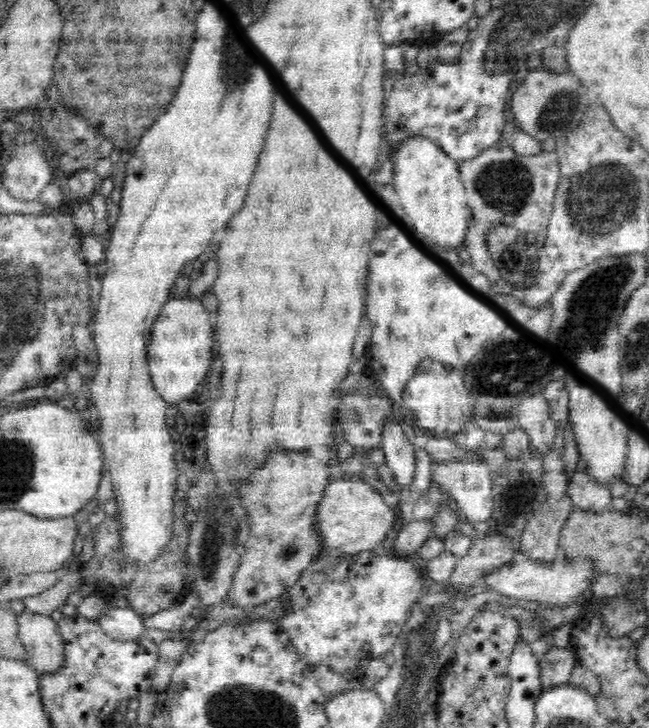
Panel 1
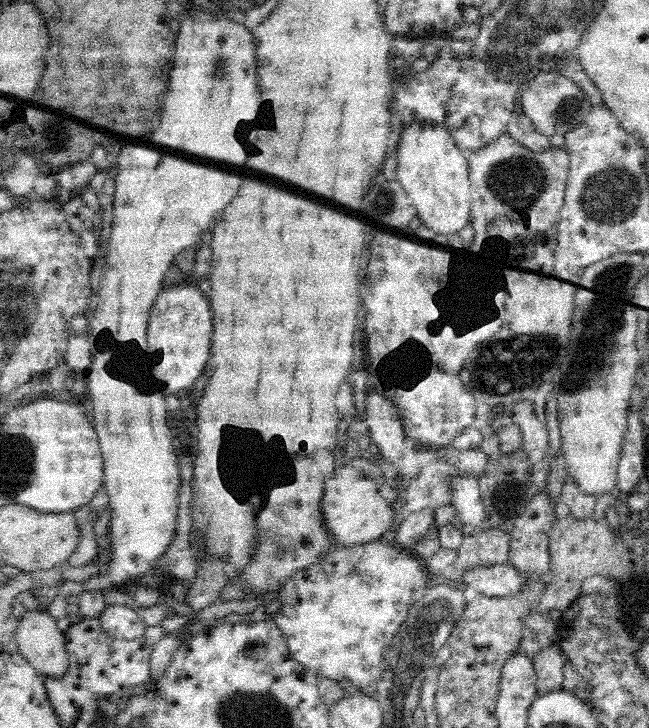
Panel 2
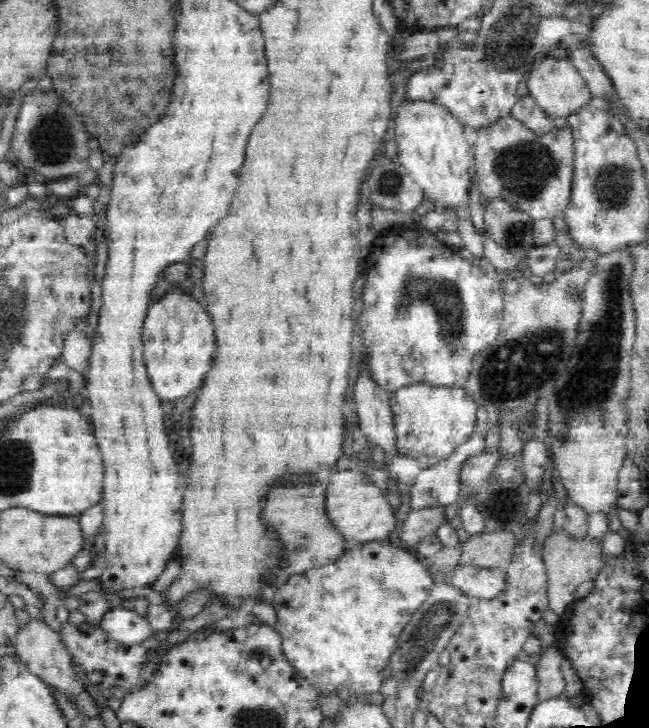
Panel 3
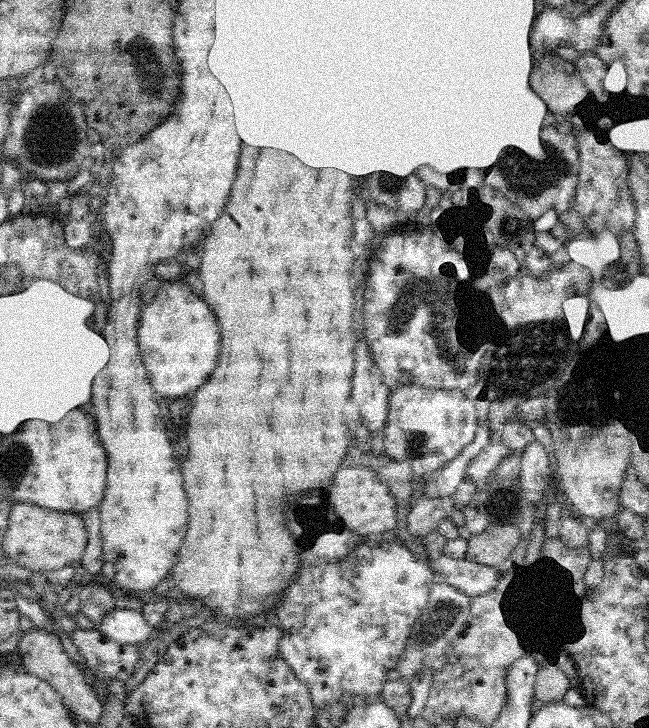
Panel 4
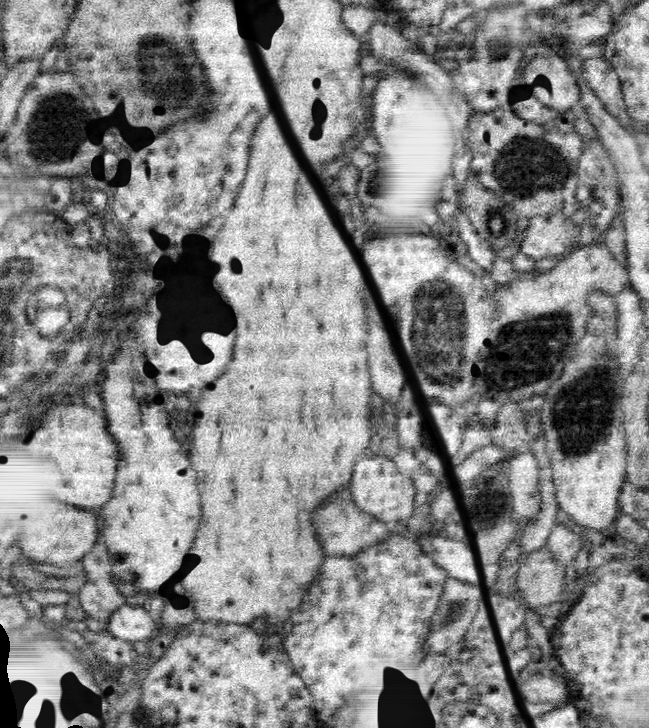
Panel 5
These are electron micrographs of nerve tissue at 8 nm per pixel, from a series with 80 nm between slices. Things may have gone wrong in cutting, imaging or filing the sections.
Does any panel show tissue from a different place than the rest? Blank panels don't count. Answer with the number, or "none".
none

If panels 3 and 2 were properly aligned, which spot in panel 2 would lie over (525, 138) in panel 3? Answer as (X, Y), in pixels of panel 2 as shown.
(522, 150)

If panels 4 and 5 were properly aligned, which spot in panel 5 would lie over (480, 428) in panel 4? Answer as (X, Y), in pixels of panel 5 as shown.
(465, 434)

